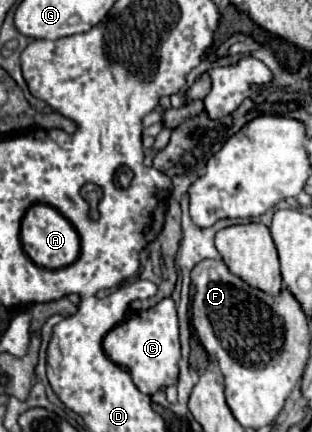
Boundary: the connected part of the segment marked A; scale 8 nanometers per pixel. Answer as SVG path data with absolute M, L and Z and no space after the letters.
M33 204L25 218L21 222L20 238L22 246L25 246L25 254L43 268L63 268L69 266L77 260L79 250L81 250L81 242L79 242L79 234L77 230L71 226L71 222L61 216L53 206L47 204Z

